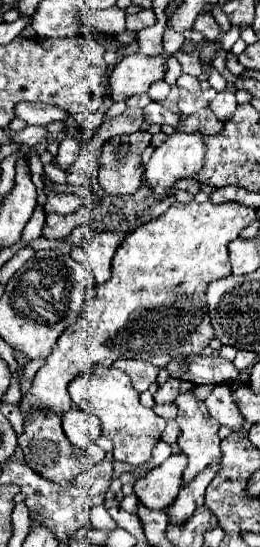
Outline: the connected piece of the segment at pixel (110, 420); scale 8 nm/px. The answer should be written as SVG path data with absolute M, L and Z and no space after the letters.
M96 368L94 374L76 376L68 386L70 398L88 414L100 418L102 434L114 444L114 458L118 462L132 464L134 468L144 466L152 460L152 450L160 440L166 420L154 414L152 408L144 408L138 400L138 392L132 388L130 378L116 368Z

